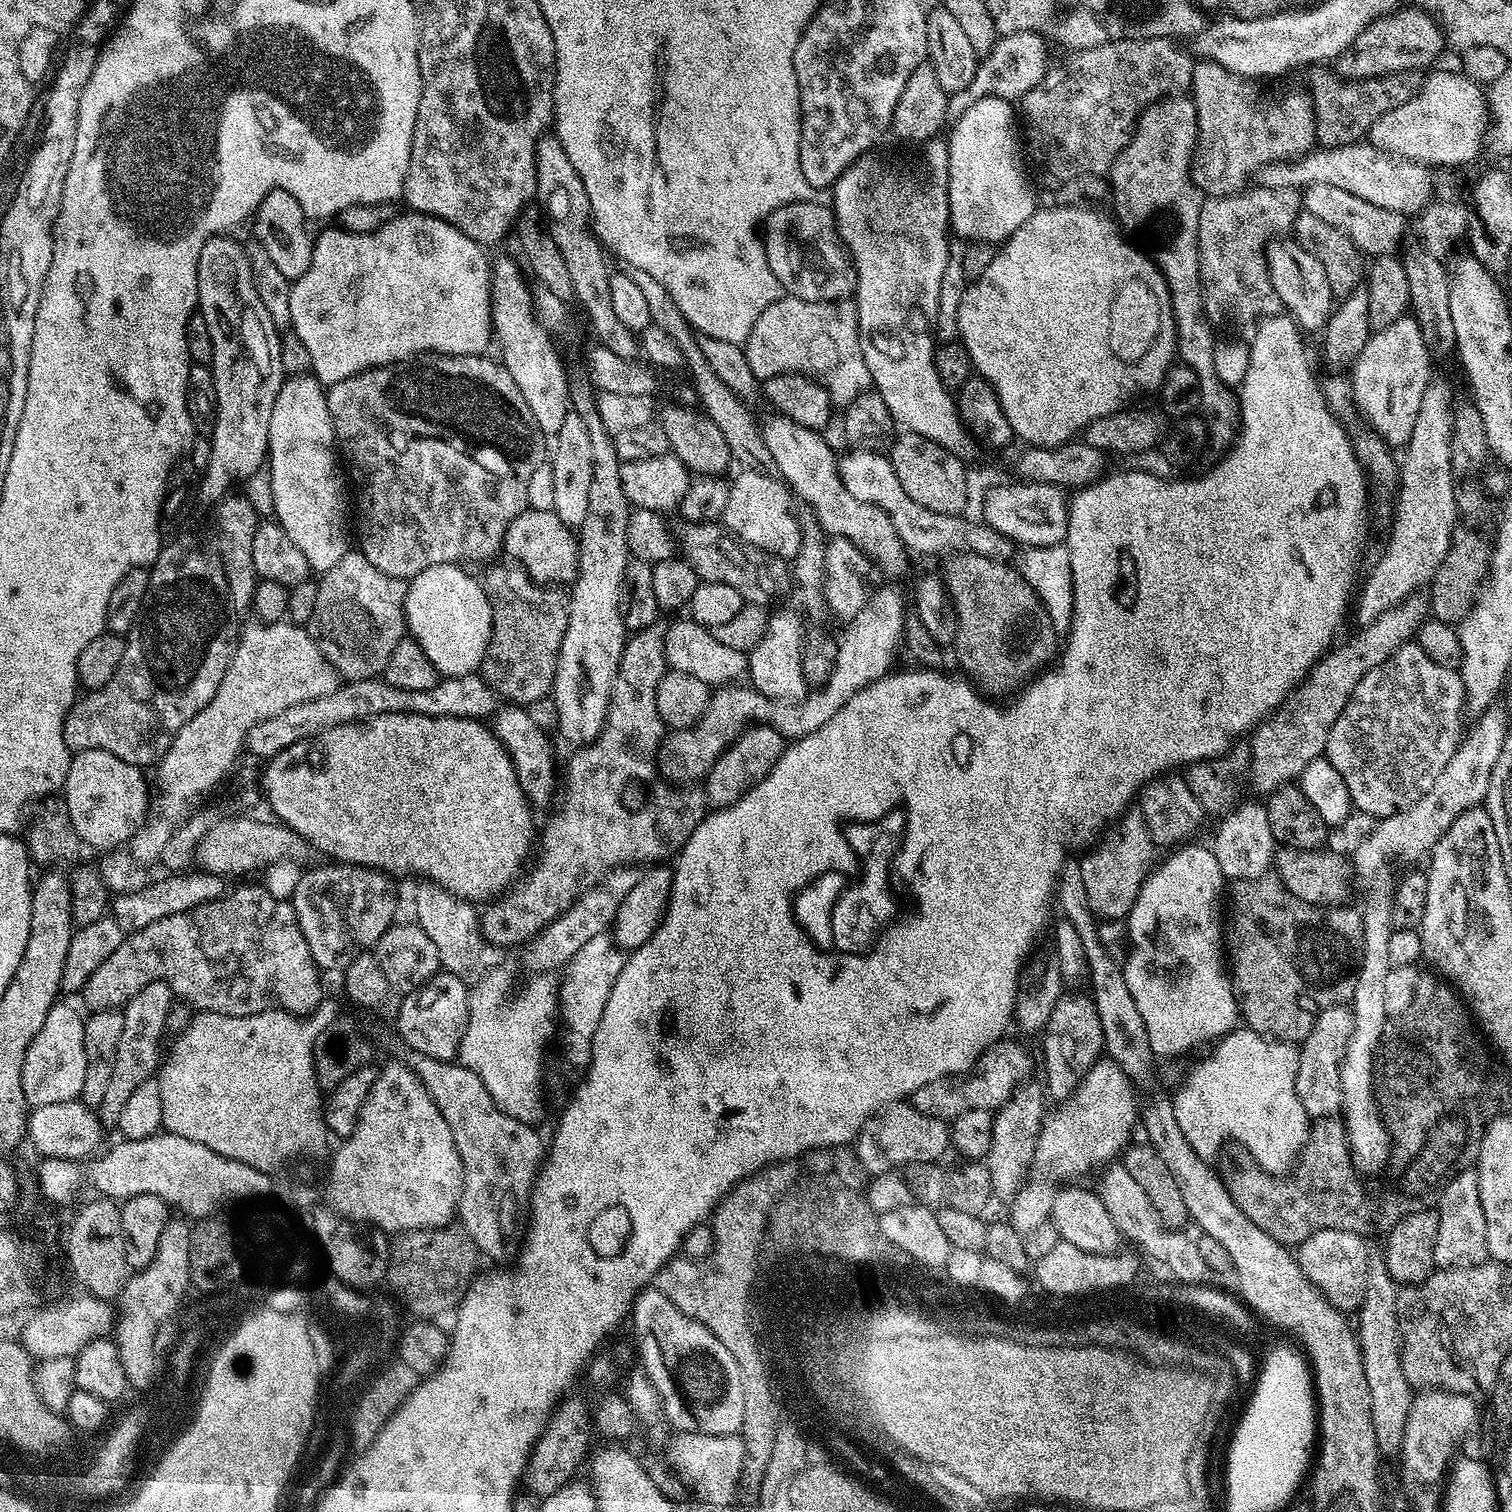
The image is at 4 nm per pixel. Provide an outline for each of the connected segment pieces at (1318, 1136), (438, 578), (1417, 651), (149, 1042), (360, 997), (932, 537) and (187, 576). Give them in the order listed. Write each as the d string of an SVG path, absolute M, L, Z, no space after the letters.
M1320 1118L1311 1125L1308 1140L1300 1151L1298 1163L1291 1174L1276 1175L1255 1166L1236 1168L1226 1176L1226 1185L1230 1198L1240 1207L1242 1214L1246 1214L1246 1218L1250 1218L1254 1226L1258 1226L1258 1230L1262 1230L1279 1244L1299 1246L1306 1238L1310 1238L1310 1234L1327 1228L1346 1230L1368 1238L1371 1237L1371 1232L1378 1231L1380 1227L1387 1230L1398 1223L1401 1213L1380 1213L1359 1179L1363 1180L1352 1165L1352 1152L1348 1149L1348 1133L1344 1130L1343 1119Z
M457 564L428 566L407 583L405 627L443 677L475 675L483 665L493 614L483 583Z
M1409 642L1386 658L1382 666L1374 666L1374 670L1354 686L1342 714L1338 714L1338 722L1334 722L1330 730L1324 756L1330 766L1342 774L1342 782L1346 782L1346 790L1357 813L1365 812L1371 818L1393 816L1414 806L1418 798L1434 786L1438 774L1446 770L1446 762L1454 758L1465 731L1464 716L1464 687L1459 671L1438 666L1438 662L1424 653L1419 644Z
M164 980L158 982L150 982L150 986L142 986L142 990L138 990L138 994L134 994L134 998L130 998L124 1005L122 1011L122 1038L118 1038L118 1046L116 1047L116 1057L114 1058L114 1070L110 1074L110 1082L106 1086L106 1095L102 1097L98 1109L98 1115L101 1125L115 1126L118 1122L118 1114L122 1114L122 1109L126 1106L126 1102L130 1098L130 1094L134 1094L134 1090L138 1090L138 1086L142 1086L142 1082L153 1079L157 1075L158 1069L162 1064L162 1048L160 1052L160 1039L163 1038L164 1032L168 1028L168 1016L172 1013L174 1007L174 997L172 988Z
M415 922L409 924L393 923L391 928L386 930L386 934L382 934L382 938L378 938L378 942L374 942L365 952L358 954L358 958L354 958L354 962L349 968L343 969L344 988L348 991L348 996L360 1008L365 1008L368 1012L373 1012L376 1016L395 1017L400 1011L402 1002L405 1000L415 988L422 986L426 981L441 971L440 959L438 958L438 950L434 946L434 942L430 942L426 930L422 930L420 925Z
M853 449L850 454L839 459L838 470L845 488L863 503L876 505L886 511L897 536L907 551L916 554L980 555L997 562L1011 561L1014 545L1012 540L998 533L992 527L977 521L972 522L963 515L938 514L928 510L910 498L895 474L891 459L879 452Z
M225 495L215 505L215 508L217 507L216 513L213 514L208 529L201 536L180 536L177 540L170 541L169 544L167 541L161 547L158 558L150 565L148 593L144 599L144 612L146 615L137 620L132 631L127 633L128 645L126 646L126 654L120 663L120 669L116 671L114 678L110 678L110 682L106 682L106 686L81 695L76 703L72 705L68 717L64 720L66 746L72 753L85 752L86 750L106 750L110 754L122 758L124 762L130 762L134 766L138 766L141 770L147 769L147 764L149 766L155 765L164 757L170 742L174 742L178 730L182 730L182 726L186 726L186 722L190 722L190 718L194 718L194 714L198 714L198 710L202 710L202 706L206 706L210 702L210 698L214 698L214 690L218 690L218 682L222 682L222 674L226 674L226 670L234 658L236 643L240 640L246 617L252 607L252 595L258 583L258 577L254 570L254 534L256 533L258 517L254 506L250 506L250 502L244 495L232 495Z

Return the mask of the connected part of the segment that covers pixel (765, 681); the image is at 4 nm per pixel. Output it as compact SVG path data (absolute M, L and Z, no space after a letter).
M777 607L775 611L769 615L768 629L762 638L762 642L758 642L758 646L754 646L754 650L747 653L748 670L746 673L751 687L761 692L764 696L769 696L777 702L799 702L808 695L810 686L804 680L802 672L802 646L804 645L804 634L806 624L800 621L801 613L795 612L792 608Z

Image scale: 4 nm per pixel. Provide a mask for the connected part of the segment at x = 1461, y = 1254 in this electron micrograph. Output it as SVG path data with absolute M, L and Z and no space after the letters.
M1475 1167L1464 1168L1442 1190L1438 1205L1438 1238L1434 1246L1436 1268L1468 1268L1489 1259L1486 1246L1486 1214L1478 1194L1478 1174Z

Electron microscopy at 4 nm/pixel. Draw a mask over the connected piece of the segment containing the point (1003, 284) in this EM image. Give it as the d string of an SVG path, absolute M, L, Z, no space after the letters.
M1037 207L1036 213L1026 218L1026 222L1022 222L1022 226L1018 226L1018 230L1014 230L1011 238L997 251L994 262L990 262L986 269L986 274L982 274L982 278L971 281L965 287L962 302L958 306L957 320L959 335L964 338L968 336L966 347L975 375L992 384L992 389L998 394L998 402L1002 402L1002 410L1013 433L1019 439L1021 436L1025 445L1037 448L1057 448L1060 444L1069 443L1075 437L1072 435L1075 432L1076 435L1083 433L1090 422L1125 411L1131 405L1128 403L1143 392L1155 393L1178 356L1172 295L1151 255L1135 243L1129 242L1125 233L1111 219L1108 221L1106 217L1100 216L1104 214L1099 211L1090 208L1051 207Z

